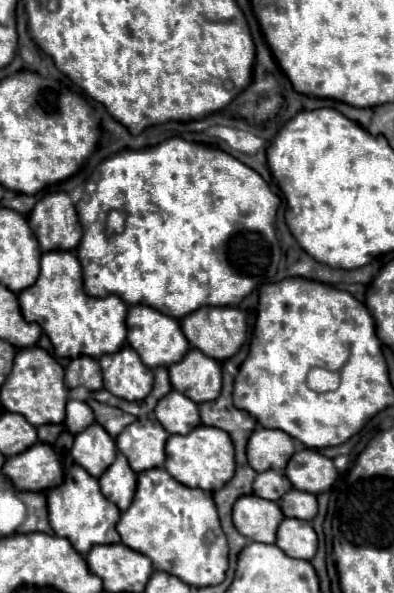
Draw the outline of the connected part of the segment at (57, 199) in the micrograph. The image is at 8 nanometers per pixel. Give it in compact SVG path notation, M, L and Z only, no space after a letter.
M66 192L46 194L30 212L28 224L42 252L74 250L82 238L76 208Z

